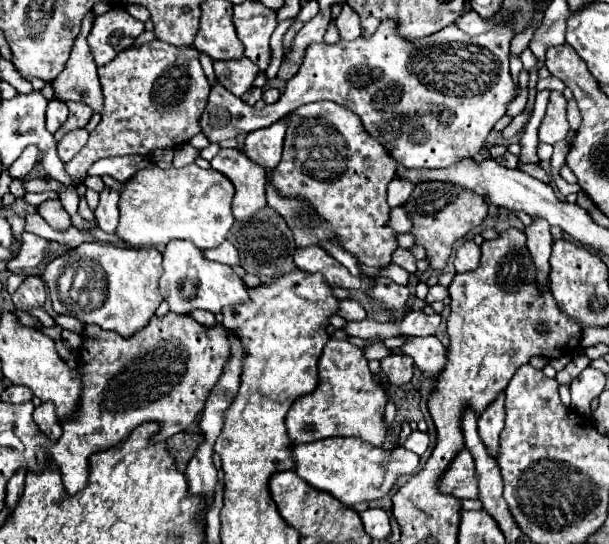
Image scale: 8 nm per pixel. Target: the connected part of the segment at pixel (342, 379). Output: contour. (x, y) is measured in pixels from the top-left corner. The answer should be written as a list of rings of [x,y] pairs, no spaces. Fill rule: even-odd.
[[[328,340],[318,362],[318,386],[314,392],[296,398],[286,414],[288,438],[294,444],[316,442],[332,436],[358,436],[374,446],[386,440],[384,406],[388,398],[374,382],[364,352],[346,340]]]

